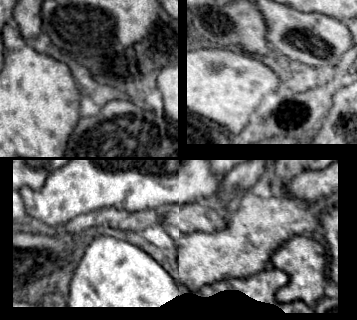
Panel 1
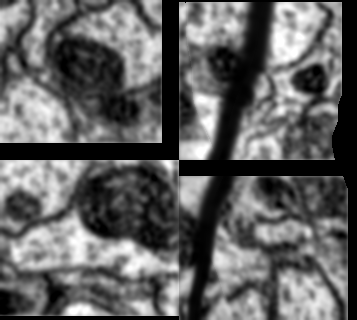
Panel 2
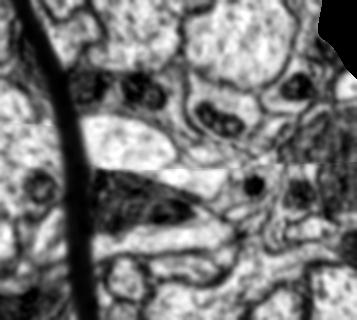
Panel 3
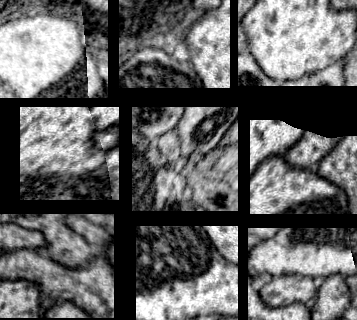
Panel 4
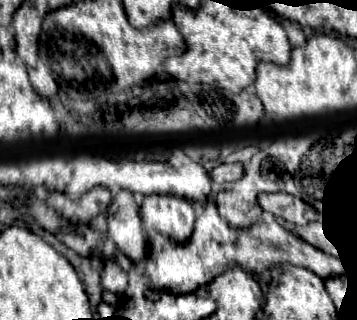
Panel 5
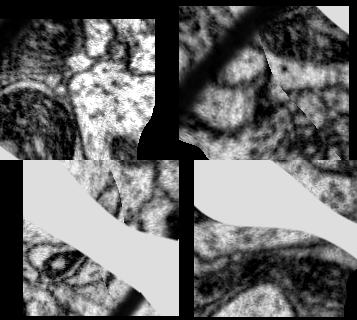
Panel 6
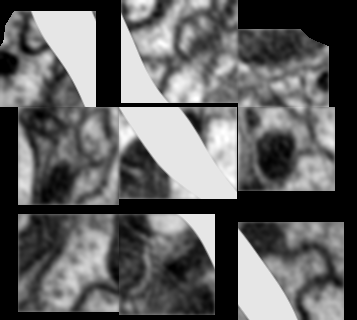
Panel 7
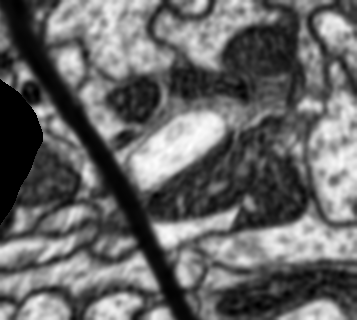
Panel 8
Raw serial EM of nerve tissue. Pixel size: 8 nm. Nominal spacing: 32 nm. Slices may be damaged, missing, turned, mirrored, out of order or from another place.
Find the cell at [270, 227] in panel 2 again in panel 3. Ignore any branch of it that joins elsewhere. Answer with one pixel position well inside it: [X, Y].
[318, 227]

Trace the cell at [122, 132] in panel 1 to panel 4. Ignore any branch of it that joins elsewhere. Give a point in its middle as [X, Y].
[168, 266]

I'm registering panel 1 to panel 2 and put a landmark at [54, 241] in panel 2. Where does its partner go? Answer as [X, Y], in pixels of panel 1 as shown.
[72, 187]

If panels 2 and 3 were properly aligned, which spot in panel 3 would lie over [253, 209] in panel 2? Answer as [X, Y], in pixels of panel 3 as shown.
[284, 215]

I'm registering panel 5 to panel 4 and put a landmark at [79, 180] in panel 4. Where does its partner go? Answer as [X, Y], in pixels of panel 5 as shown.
[175, 84]

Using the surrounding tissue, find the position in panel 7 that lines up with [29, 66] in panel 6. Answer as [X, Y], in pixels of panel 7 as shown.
[161, 294]

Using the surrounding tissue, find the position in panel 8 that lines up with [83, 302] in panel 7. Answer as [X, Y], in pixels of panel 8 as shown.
[349, 220]

